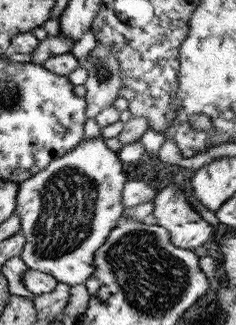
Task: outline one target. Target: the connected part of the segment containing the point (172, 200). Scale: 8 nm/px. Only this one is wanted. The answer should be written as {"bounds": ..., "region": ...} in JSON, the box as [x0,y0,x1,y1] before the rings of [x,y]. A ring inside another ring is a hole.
{"bounds":[153,185,213,251],"region":[[[173,185],[166,186],[158,192],[154,200],[153,216],[158,226],[163,226],[168,230],[173,246],[184,248],[185,250],[192,251],[202,247],[213,233],[212,225],[202,219],[200,213],[188,202],[184,191]]]}

